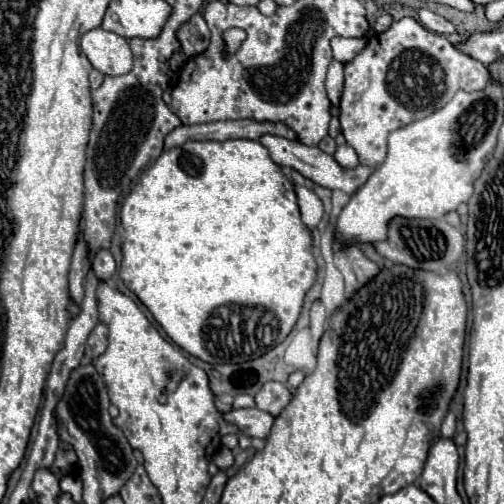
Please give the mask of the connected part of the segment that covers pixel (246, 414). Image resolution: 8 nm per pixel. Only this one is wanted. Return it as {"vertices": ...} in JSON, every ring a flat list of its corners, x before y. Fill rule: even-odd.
{"vertices":[[233,409,229,413,223,413,223,417,229,421,229,423,235,423,245,435,249,437,259,437,259,439,253,439,253,447,257,451,261,451,265,447,265,441,273,423,275,423,275,417,267,411,261,411,261,409]]}

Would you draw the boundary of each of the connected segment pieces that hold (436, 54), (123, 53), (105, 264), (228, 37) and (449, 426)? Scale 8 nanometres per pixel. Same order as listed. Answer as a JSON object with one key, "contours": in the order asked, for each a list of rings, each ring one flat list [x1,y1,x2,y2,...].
{"contours":[[[403,17,395,21,387,31,369,39,367,47,345,65,345,87,341,95,341,131,347,143,357,151,359,161,363,165,375,167,383,163,387,153,387,137,391,131,405,127,415,119,423,119,447,105,447,101,457,91,483,91,491,81,491,75,483,63,455,49,447,37,425,29,419,21,411,17]],[[101,27,87,31,81,37,81,49,91,65,103,75,125,75,131,71,133,57,129,41,113,31,105,31]],[[99,249,99,251,95,253,93,273,97,275,97,279,109,279,109,277,115,273,115,259,113,259,111,251]],[[227,29,227,31,223,33,223,41,225,41,225,55,229,57,229,55,233,55,233,53,241,47,241,43,245,41,245,31,243,31,243,29]],[[449,409,447,415,445,415,445,419,443,419,443,425,441,425,441,435,451,439,453,433,455,433,455,415,453,415,453,411]]]}

